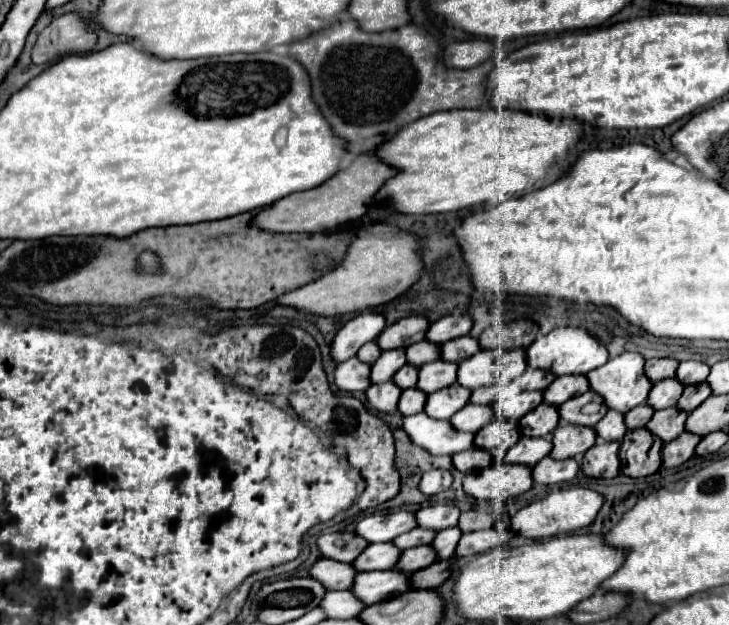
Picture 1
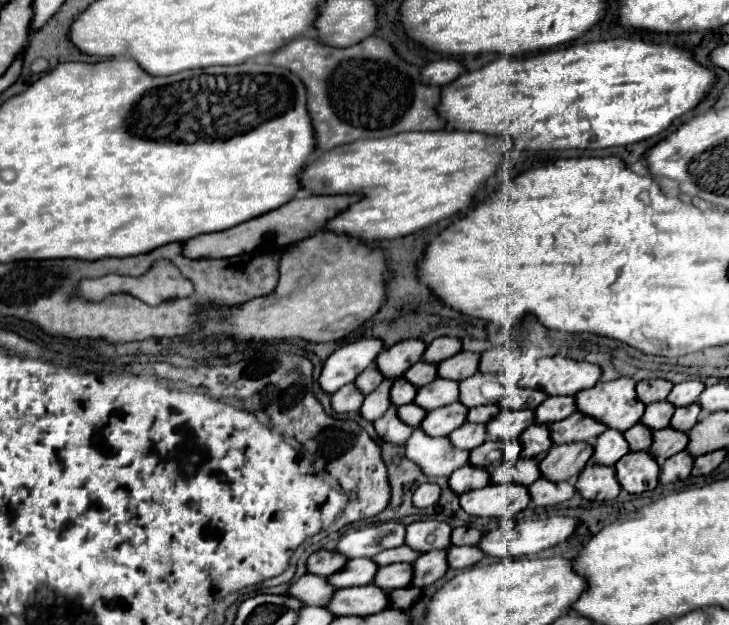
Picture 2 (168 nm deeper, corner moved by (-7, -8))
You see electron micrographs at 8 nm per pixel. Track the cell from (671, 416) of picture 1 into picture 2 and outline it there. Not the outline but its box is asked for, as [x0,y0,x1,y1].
[648,427,688,463]

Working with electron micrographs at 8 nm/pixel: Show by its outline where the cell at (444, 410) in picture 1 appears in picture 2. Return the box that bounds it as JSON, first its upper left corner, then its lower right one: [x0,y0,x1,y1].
[420,401,468,437]

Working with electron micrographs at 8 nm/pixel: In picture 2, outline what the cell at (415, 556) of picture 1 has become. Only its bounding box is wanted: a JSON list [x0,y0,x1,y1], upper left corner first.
[374,563,412,591]

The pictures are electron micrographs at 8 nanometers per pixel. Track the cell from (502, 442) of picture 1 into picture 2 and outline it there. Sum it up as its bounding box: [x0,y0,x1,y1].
[468,441,502,467]

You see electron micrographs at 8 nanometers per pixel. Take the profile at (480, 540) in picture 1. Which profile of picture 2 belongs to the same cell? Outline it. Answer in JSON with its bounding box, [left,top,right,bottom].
[446,545,484,569]

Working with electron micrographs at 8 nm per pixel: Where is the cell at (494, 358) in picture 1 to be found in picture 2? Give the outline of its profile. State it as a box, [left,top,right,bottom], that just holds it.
[460,373,496,409]

